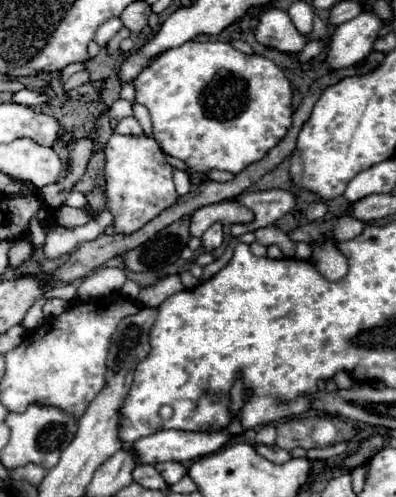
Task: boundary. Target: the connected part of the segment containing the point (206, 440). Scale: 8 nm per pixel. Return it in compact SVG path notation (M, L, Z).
M158 431L130 443L136 465L164 463L164 461L194 461L220 449L230 437L222 431L196 433L196 431Z

